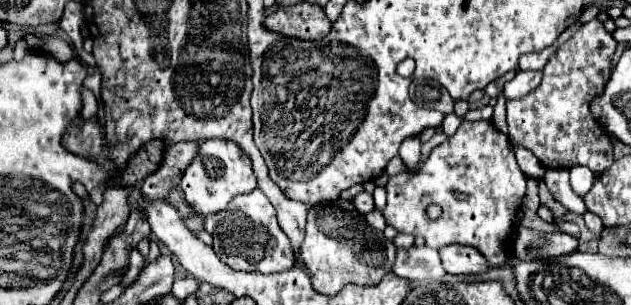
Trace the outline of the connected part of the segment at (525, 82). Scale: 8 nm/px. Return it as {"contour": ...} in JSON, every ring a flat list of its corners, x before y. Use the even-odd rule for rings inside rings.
{"contour":[[517,72,517,76,511,82,505,82,503,96,505,100,517,100,535,90,539,82,541,82,541,72]]}

